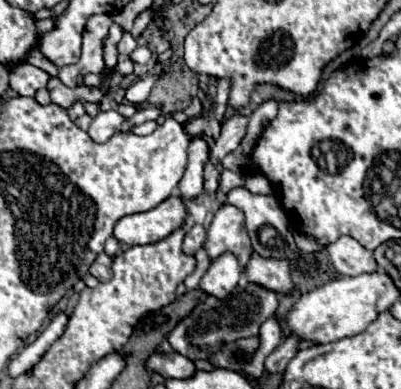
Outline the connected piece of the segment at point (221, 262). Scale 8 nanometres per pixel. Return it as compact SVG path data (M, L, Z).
M223 253L215 259L201 279L201 289L217 299L225 299L241 277L241 265L233 253Z

